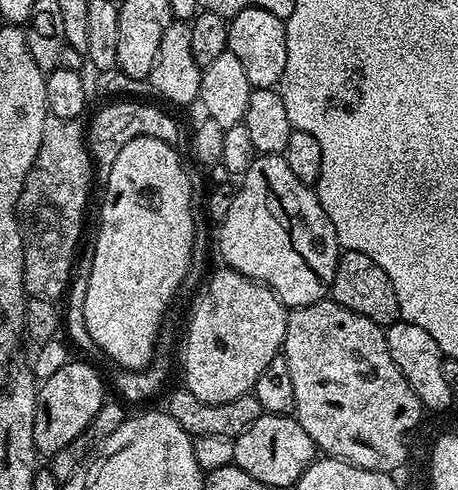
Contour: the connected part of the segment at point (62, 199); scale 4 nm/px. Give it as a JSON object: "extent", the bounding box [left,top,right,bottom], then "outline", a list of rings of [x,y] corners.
{"extent":[16,114,94,300],"outline":[[[49,114],[36,164],[26,177],[16,206],[21,237],[24,239],[25,289],[34,299],[59,300],[59,295],[61,298],[70,286],[74,264],[78,259],[76,246],[80,243],[80,230],[84,227],[84,210],[88,207],[88,190],[92,187],[92,171],[94,172],[92,157],[88,153],[86,131],[80,125],[77,120],[59,119]]]}

